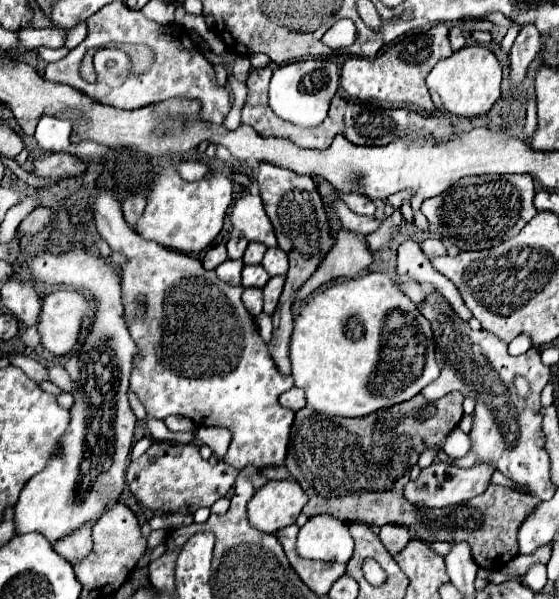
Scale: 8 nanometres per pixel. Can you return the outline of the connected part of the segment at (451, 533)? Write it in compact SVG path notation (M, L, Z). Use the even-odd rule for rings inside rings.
M451 391L437 401L425 401L417 395L405 403L357 419L327 417L311 407L303 407L295 413L285 459L291 477L297 479L309 495L303 513L307 517L329 513L345 523L361 521L379 527L395 523L415 531L425 543L465 541L479 567L499 569L517 555L517 529L525 519L525 513L529 513L533 505L539 505L541 499L511 487L489 485L485 493L467 503L445 509L427 509L415 507L403 495L411 467L417 463L419 455L429 447L441 451L461 417L463 395L459 391Z

